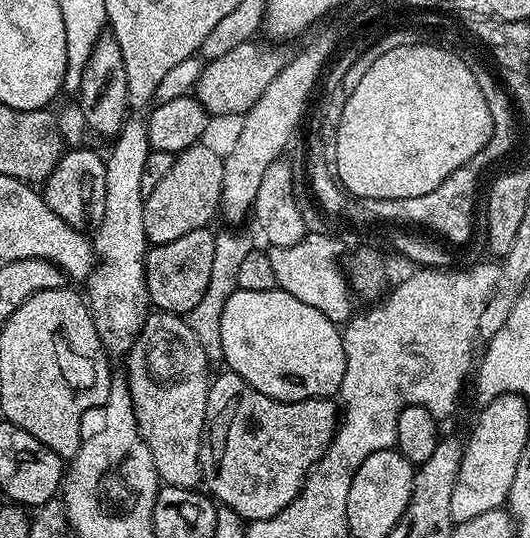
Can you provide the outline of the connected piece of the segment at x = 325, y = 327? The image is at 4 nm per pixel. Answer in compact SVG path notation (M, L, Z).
M282 288L270 291L236 289L226 307L222 307L223 364L237 373L254 391L275 401L305 401L315 397L335 398L340 391L342 375L346 375L344 339L337 322L326 319L322 311L294 299Z

